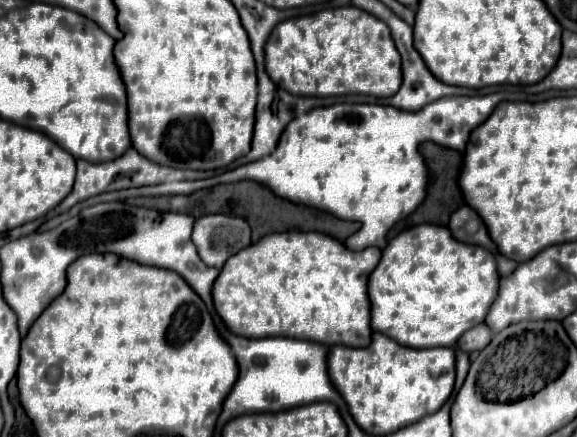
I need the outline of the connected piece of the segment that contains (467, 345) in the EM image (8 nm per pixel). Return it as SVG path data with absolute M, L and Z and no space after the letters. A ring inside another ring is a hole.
M479 324L477 328L471 328L469 332L465 332L465 336L461 336L461 340L457 340L457 346L471 354L471 352L479 352L481 348L485 348L485 344L489 344L491 340L491 330L485 324Z

